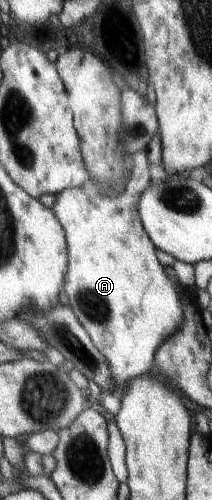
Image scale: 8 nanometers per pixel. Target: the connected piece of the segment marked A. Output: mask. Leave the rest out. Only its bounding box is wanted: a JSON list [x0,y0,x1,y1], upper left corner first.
[52,151,184,418]

